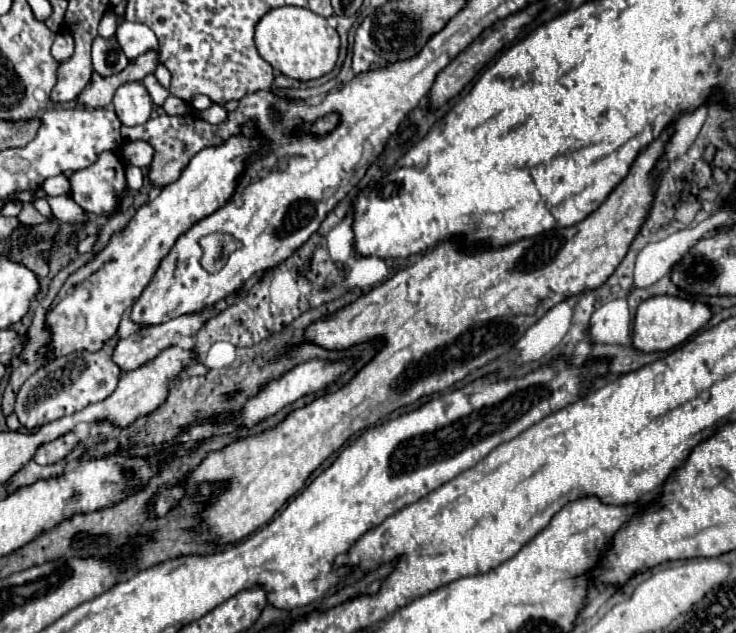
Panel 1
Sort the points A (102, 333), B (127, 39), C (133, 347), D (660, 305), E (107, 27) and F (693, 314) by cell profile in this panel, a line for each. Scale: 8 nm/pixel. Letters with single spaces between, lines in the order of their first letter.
A
B
C
D F
E

